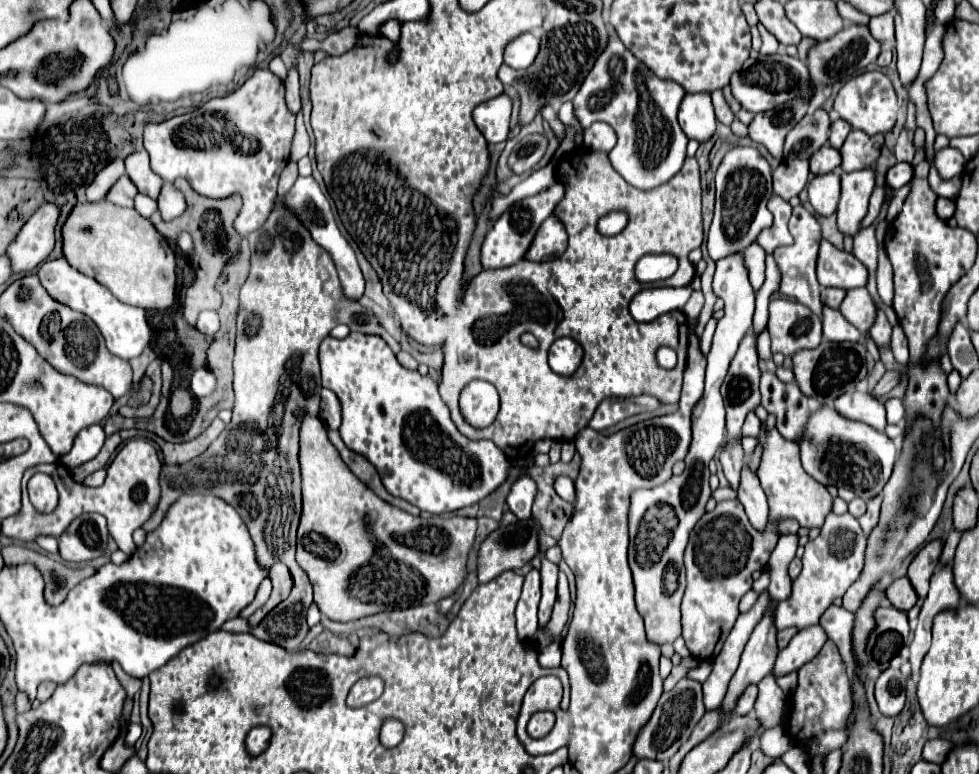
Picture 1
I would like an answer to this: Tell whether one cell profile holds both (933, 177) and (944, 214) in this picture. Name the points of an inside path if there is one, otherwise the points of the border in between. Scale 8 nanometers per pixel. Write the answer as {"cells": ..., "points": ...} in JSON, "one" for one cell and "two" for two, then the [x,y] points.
{"cells":"two","points":[[937,198],[944,197],[945,199],[950,199],[951,201],[955,202]]}

